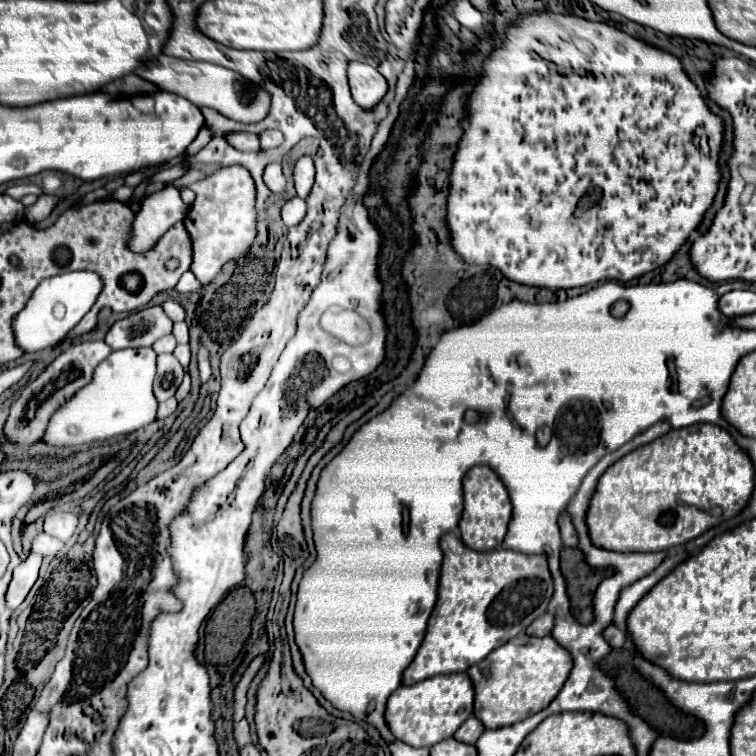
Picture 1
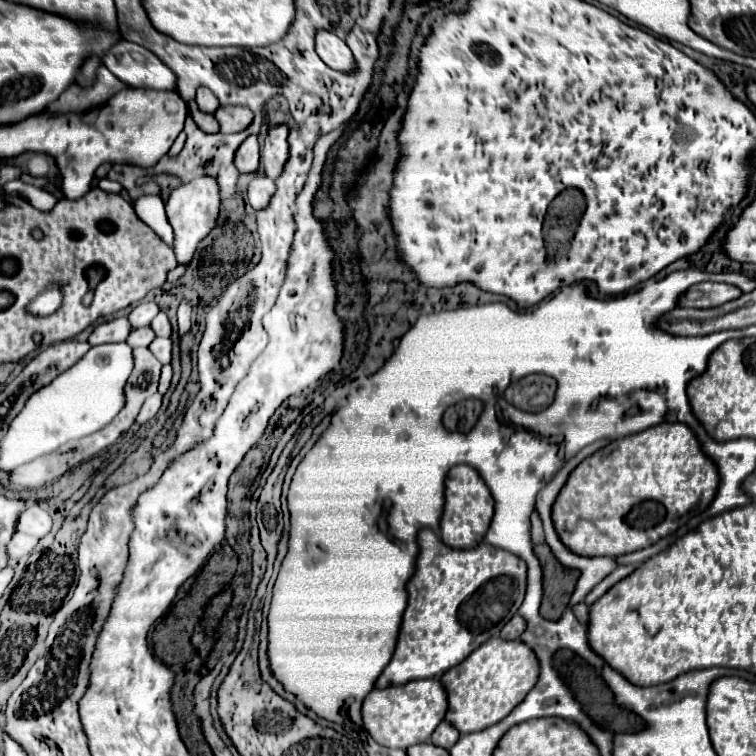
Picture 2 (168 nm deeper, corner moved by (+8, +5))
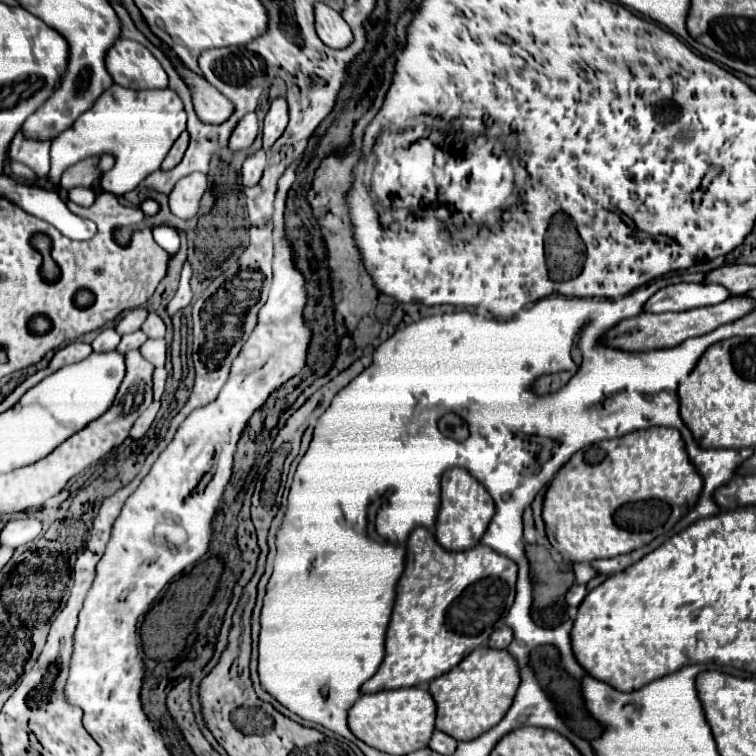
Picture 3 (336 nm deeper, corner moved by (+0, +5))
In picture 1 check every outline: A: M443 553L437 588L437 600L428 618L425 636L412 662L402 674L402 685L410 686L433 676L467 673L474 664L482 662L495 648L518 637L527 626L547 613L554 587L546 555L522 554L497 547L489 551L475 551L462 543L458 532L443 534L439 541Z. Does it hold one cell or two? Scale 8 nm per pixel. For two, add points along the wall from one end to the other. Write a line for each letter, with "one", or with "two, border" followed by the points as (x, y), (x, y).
A: one

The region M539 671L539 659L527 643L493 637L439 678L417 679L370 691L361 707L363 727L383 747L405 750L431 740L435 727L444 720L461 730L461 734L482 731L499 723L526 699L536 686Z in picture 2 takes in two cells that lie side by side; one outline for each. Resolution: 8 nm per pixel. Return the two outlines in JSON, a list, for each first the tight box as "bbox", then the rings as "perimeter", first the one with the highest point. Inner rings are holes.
[{"bbox":[440,637,540,734],"perimeter":[[[493,637],[472,651],[465,661],[440,676],[446,687],[448,709],[445,720],[461,734],[475,733],[496,725],[520,705],[539,678],[540,662],[533,648],[520,639]]]},{"bbox":[361,677,447,750],"perimeter":[[[439,677],[375,688],[366,696],[361,714],[365,732],[378,744],[406,750],[413,745],[431,740],[435,727],[445,720],[447,709],[447,691]]]}]

